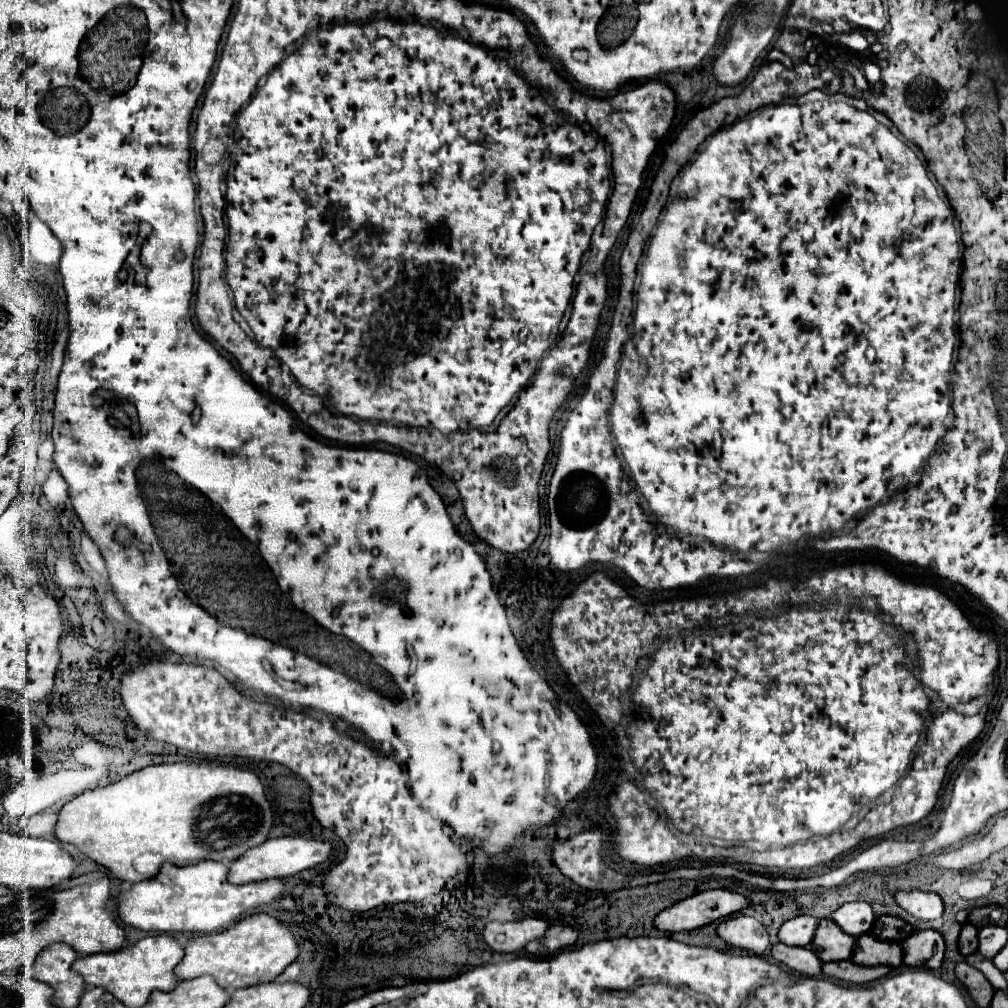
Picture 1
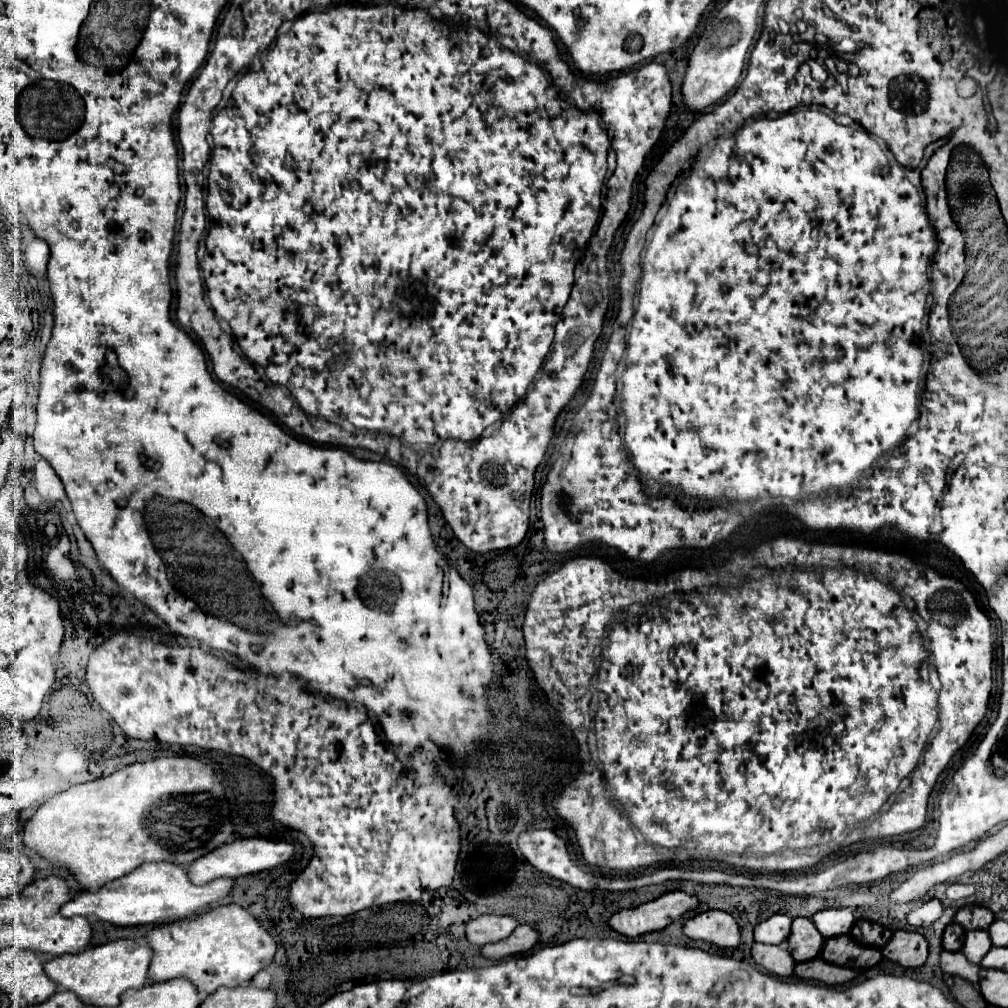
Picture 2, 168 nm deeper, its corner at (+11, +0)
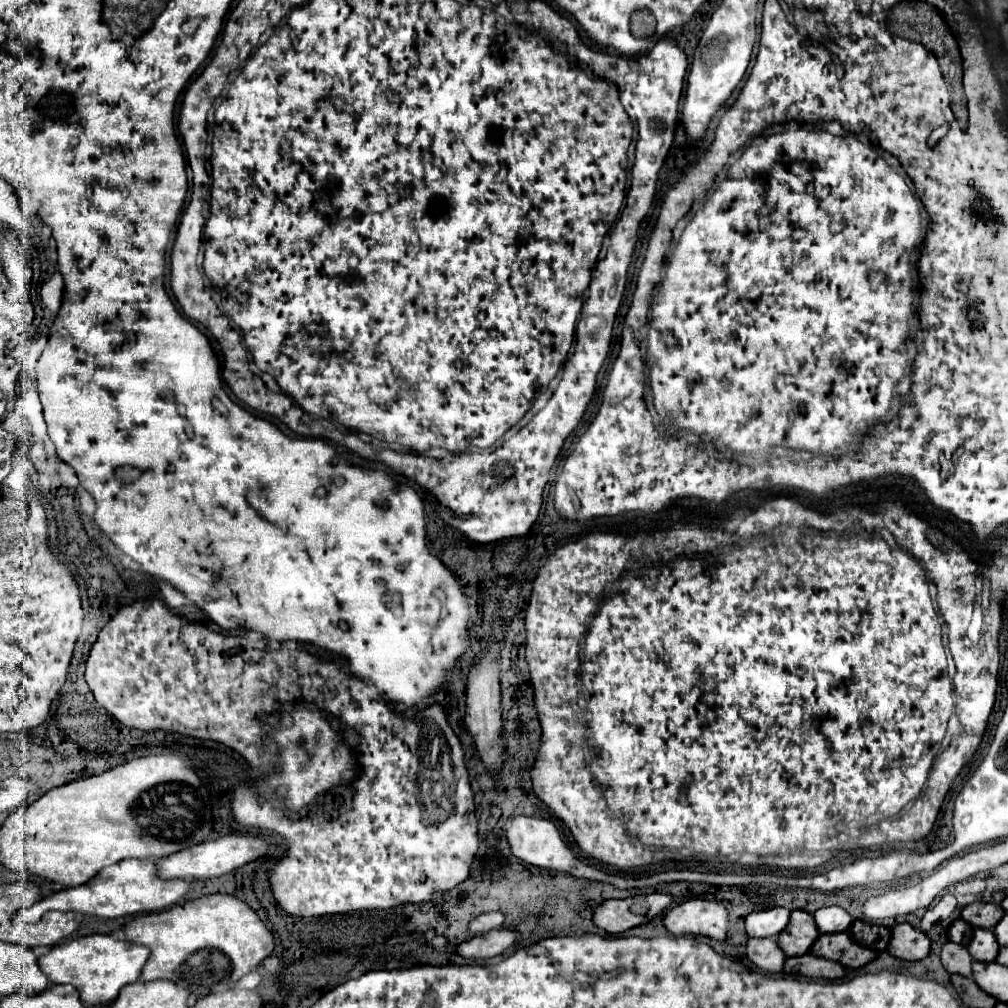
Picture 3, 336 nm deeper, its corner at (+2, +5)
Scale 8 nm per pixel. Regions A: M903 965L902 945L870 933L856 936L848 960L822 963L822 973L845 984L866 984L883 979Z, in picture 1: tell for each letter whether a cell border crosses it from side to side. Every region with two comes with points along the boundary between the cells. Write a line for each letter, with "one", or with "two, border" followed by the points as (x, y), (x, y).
A: two, border (848, 959), (859, 966), (884, 964), (892, 969)

